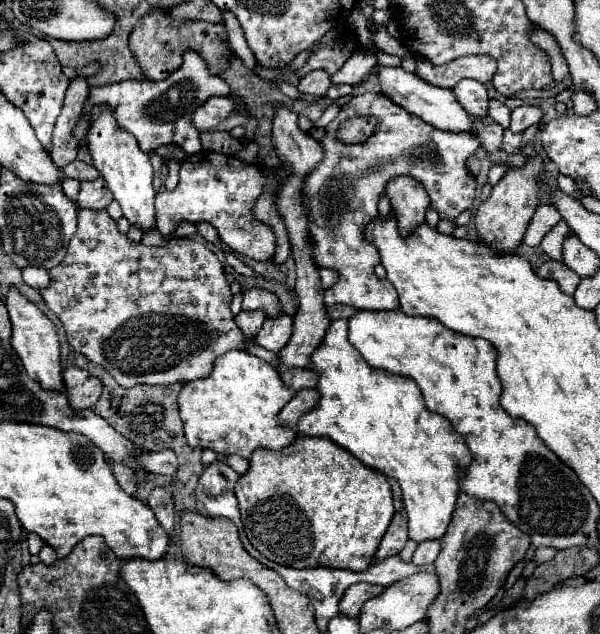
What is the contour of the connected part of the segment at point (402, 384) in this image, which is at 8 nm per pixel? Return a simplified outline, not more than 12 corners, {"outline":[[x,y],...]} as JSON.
{"outline":[[334,319],[310,355],[320,395],[298,421],[404,493],[408,537],[446,533],[450,421],[414,379],[370,367]]}

